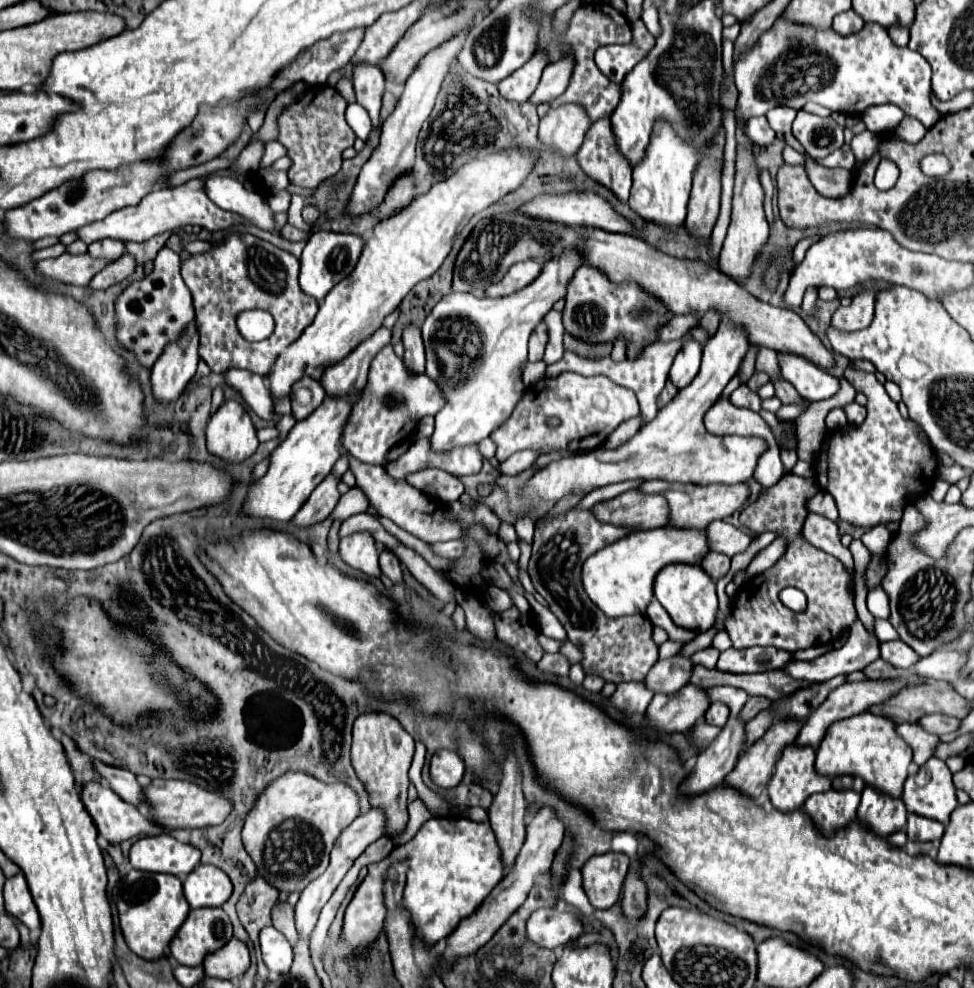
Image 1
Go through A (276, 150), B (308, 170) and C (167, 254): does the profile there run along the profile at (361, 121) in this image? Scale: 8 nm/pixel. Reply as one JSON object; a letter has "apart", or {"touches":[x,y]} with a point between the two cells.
{"A":"apart","B":{"touches":[348,123]},"C":"apart"}

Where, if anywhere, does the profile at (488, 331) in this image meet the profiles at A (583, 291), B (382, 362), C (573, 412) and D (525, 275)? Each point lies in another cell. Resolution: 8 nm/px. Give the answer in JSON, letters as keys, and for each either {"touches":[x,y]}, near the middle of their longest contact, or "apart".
{"A":{"touches":[572,279]},"B":{"touches":[439,389]},"C":{"touches":[510,413]},"D":{"touches":[514,291]}}

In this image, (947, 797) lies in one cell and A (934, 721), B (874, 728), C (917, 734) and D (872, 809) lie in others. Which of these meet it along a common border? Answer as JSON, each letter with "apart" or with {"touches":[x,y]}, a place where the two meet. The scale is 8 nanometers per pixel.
{"A":"apart","B":{"touches":[904,783]},"C":{"touches":[925,762]},"D":{"touches":[904,804]}}

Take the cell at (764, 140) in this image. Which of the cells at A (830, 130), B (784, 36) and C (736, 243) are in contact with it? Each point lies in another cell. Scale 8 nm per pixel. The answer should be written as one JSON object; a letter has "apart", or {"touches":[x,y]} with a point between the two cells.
{"A":"apart","B":{"touches":[752,117]},"C":{"touches":[747,136]}}

